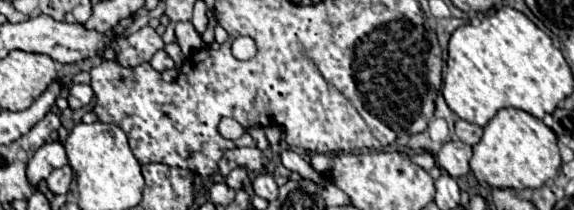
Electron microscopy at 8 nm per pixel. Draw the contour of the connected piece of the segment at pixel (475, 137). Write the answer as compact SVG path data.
M456 119L456 135L458 135L460 141L464 141L468 145L476 145L482 137L482 127L468 123L464 119Z

